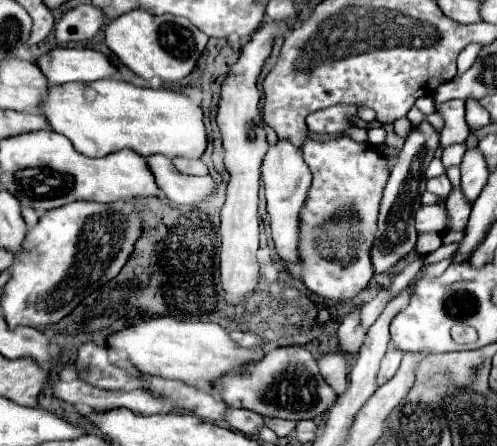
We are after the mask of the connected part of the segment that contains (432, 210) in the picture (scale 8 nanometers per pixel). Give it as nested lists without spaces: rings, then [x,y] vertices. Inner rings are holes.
[[[421,205],[417,209],[417,233],[445,233],[449,231],[449,217],[441,205]]]

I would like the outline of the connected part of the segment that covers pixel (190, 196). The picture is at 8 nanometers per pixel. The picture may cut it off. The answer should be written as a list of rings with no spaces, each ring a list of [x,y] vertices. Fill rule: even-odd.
[[[157,155],[147,157],[151,171],[155,173],[155,181],[159,189],[165,193],[165,197],[177,205],[189,205],[195,207],[201,201],[207,201],[217,191],[217,185],[211,175],[207,177],[195,177],[195,175],[183,175],[175,169],[171,159]]]

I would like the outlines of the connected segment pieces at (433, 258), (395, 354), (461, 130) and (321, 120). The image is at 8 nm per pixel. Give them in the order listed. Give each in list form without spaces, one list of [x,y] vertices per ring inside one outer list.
[[[459,243],[443,245],[443,247],[439,247],[435,253],[427,255],[427,257],[425,257],[425,263],[437,263],[437,261],[441,261],[441,259],[447,259],[447,257],[451,257],[451,255],[457,251],[457,247],[459,247]]]
[[[389,349],[387,351],[387,355],[381,361],[381,369],[377,373],[377,385],[385,385],[397,373],[399,363],[401,363],[401,357],[403,357],[403,353],[397,351],[397,349]]]
[[[463,101],[439,103],[439,105],[435,105],[435,111],[445,121],[445,125],[441,129],[441,147],[463,143],[469,135],[469,127],[465,121],[465,103]]]
[[[357,105],[327,107],[307,117],[307,129],[315,133],[341,133],[353,125],[349,121],[351,115],[357,115]]]

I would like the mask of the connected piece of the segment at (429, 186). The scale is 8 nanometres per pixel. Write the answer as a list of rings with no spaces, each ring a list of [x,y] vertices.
[[[446,173],[426,181],[426,191],[435,195],[447,197],[451,190],[452,185]]]

